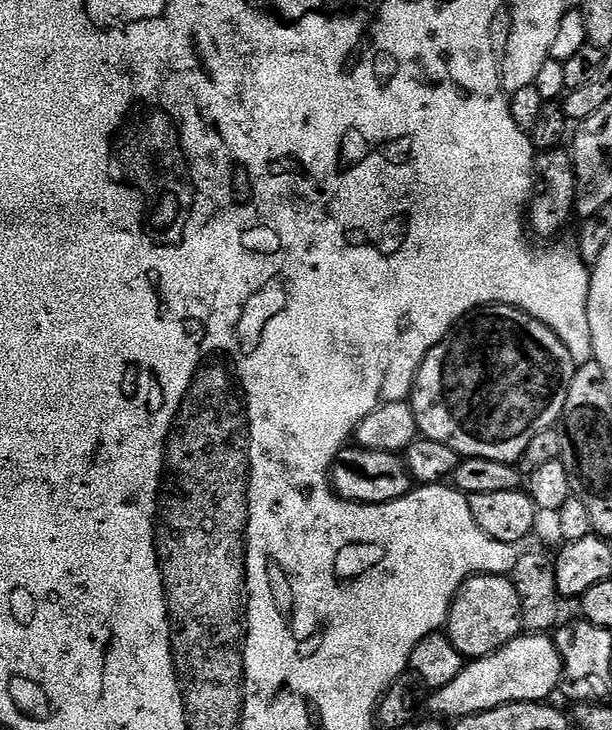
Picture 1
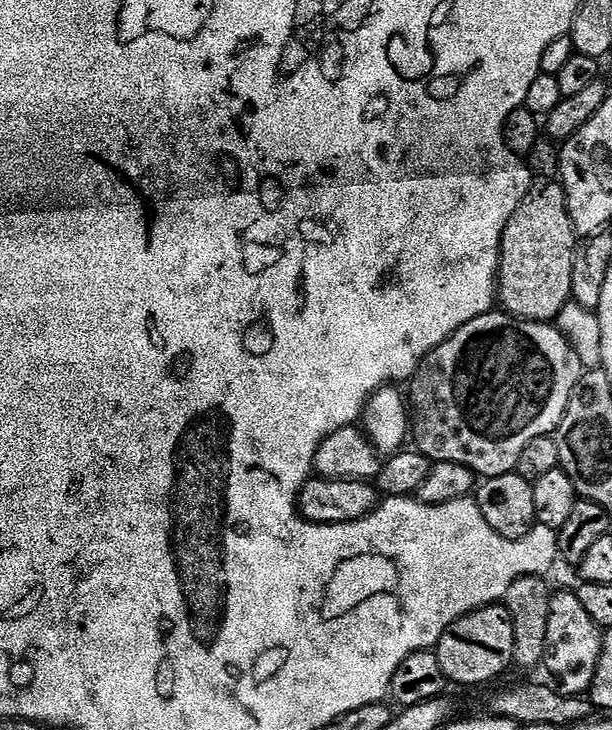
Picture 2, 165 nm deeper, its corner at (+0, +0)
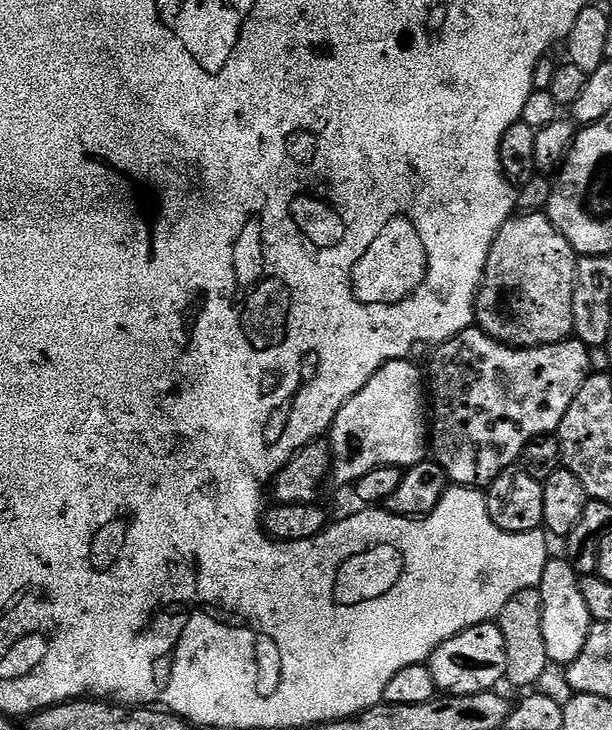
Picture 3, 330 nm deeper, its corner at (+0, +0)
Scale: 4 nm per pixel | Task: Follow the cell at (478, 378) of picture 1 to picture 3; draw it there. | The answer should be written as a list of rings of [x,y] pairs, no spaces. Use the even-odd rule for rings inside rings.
[[[473,326],[435,349],[432,365],[426,368],[430,389],[430,452],[453,485],[487,489],[508,468],[519,461],[526,442],[536,436],[555,433],[574,394],[593,371],[590,349],[575,338],[537,348],[513,348],[499,344]]]

